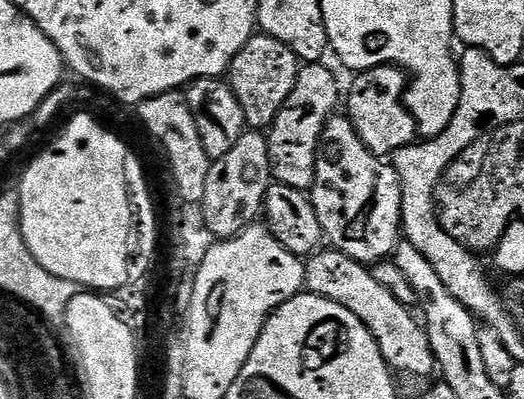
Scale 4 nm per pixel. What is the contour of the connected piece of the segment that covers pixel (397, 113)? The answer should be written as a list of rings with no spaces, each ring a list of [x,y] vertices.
[[[392,64],[377,66],[354,77],[357,79],[349,90],[347,116],[352,120],[365,147],[374,156],[391,156],[396,150],[410,145],[418,137],[417,122],[413,119],[410,107],[405,107],[405,102],[401,99],[405,94],[405,77],[406,71]]]

